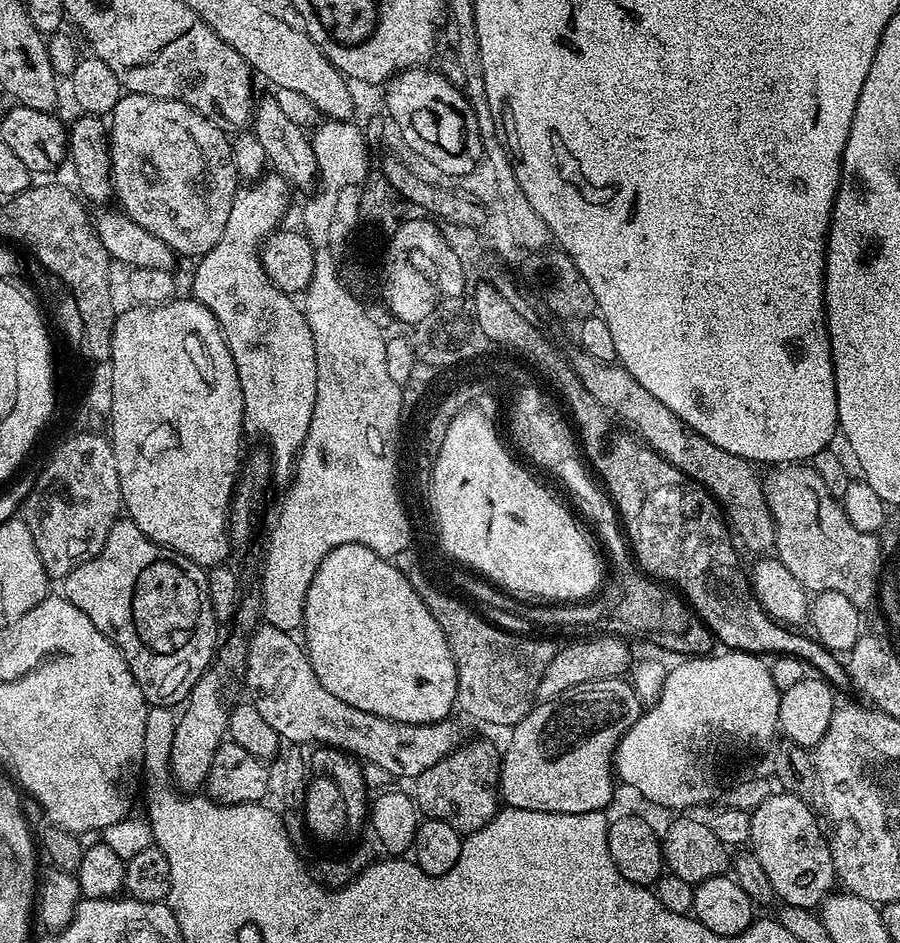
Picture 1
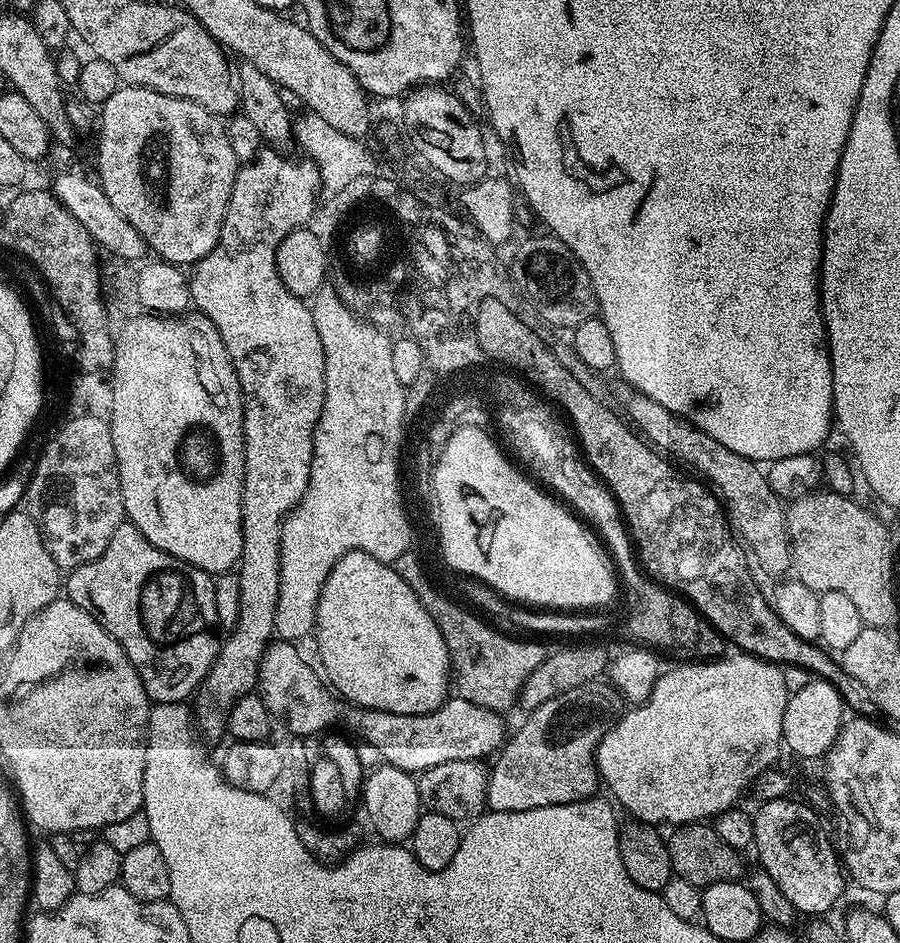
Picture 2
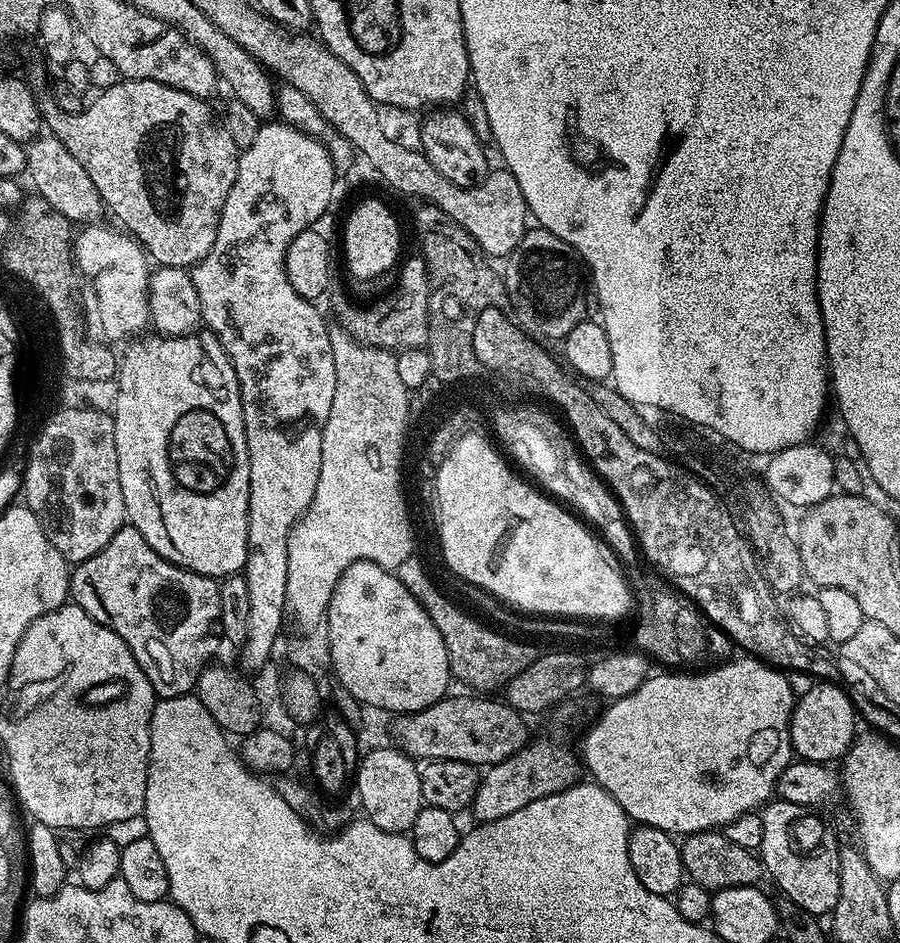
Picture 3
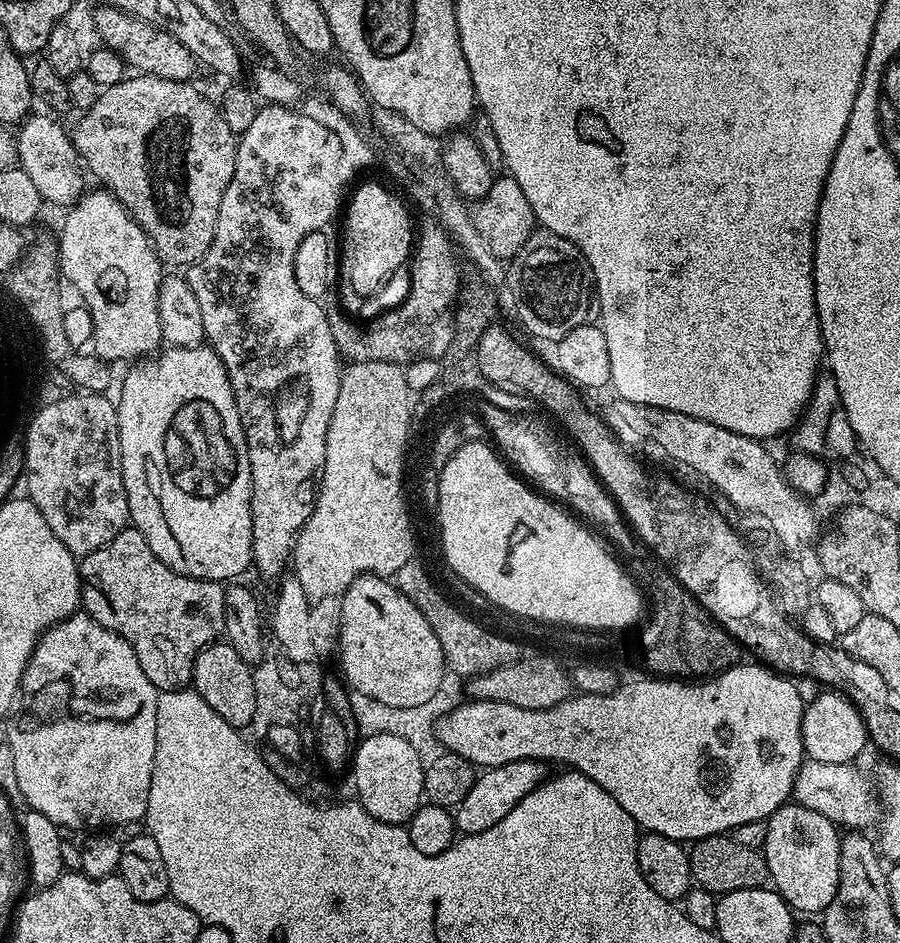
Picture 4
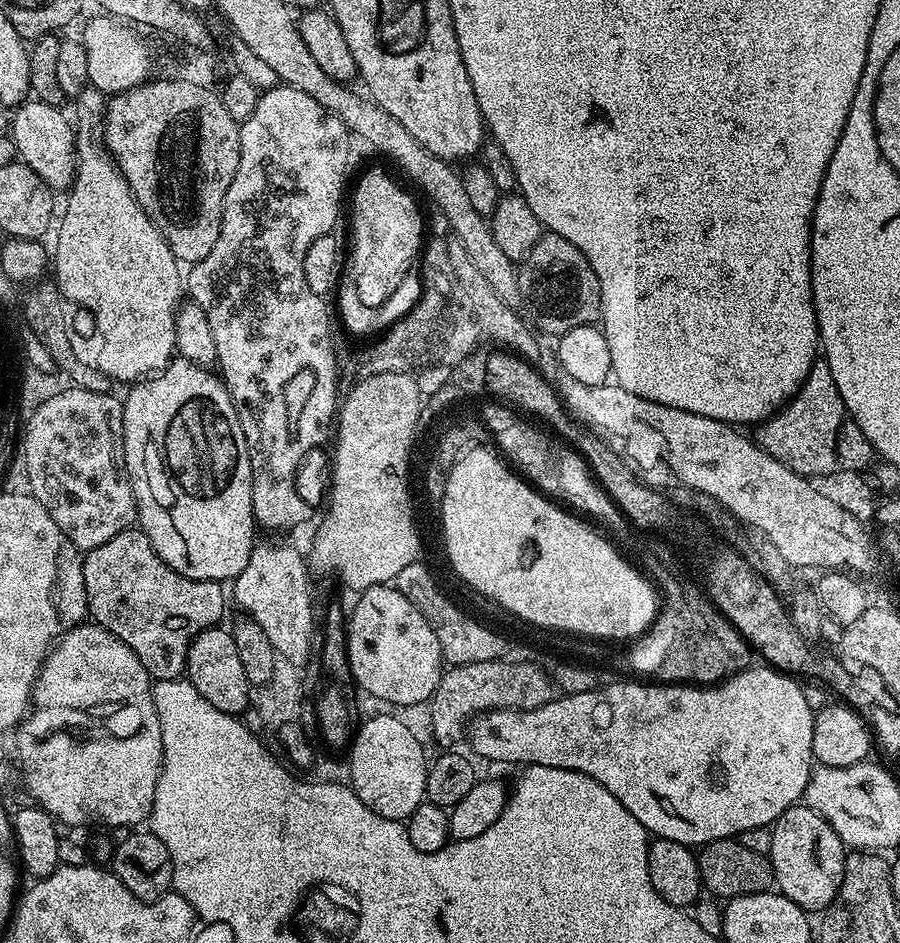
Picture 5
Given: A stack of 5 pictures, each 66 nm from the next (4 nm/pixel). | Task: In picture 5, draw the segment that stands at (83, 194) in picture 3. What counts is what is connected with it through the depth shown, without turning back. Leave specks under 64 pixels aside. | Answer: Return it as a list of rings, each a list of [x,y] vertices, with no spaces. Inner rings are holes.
[[[29,98],[10,116],[10,135],[18,160],[34,170],[38,178],[52,190],[71,189],[76,178],[76,134],[69,117],[67,120],[62,113],[60,108]]]

